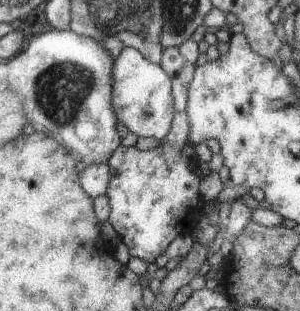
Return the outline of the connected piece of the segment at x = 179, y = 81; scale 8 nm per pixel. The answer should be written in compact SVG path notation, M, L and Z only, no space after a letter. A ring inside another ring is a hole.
M176 47L164 48L159 67L170 77L171 95L174 105L172 126L162 145L149 151L139 151L136 147L116 147L107 167L112 177L104 195L109 200L108 222L128 248L132 258L139 258L147 265L155 261L169 247L174 237L189 233L194 215L203 205L199 193L199 181L195 163L179 157L179 149L187 143L190 130L186 112L189 82L194 74L194 65L185 61Z

